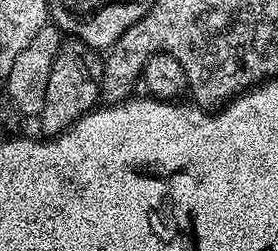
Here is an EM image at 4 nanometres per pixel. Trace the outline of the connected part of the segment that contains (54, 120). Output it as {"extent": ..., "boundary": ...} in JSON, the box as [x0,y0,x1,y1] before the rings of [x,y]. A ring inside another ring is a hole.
{"extent":[37,38,104,137],"boundary":[[[67,38],[60,43],[59,52],[53,58],[53,70],[49,70],[49,86],[45,86],[45,106],[41,106],[37,123],[44,137],[59,136],[69,130],[78,120],[92,111],[100,103],[103,90],[103,61],[104,57],[85,42],[74,38]]]}

